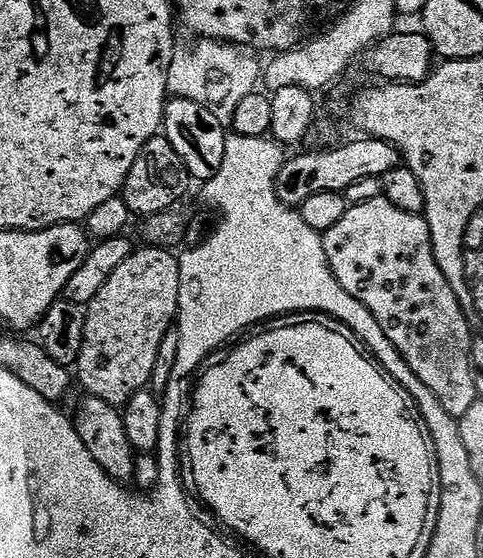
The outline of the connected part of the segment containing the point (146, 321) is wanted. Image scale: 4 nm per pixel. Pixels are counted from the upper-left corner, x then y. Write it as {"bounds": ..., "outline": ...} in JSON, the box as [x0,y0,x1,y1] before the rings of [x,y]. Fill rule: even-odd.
{"bounds":[75,246,181,409],"outline":[[[165,246],[138,247],[115,269],[115,274],[103,282],[103,290],[85,309],[87,326],[83,330],[83,350],[75,365],[75,380],[86,388],[85,392],[102,399],[118,409],[124,409],[125,403],[137,392],[149,388],[149,379],[155,370],[155,358],[159,358],[159,346],[163,338],[174,327],[179,306],[179,270],[181,261],[172,256]]]}

